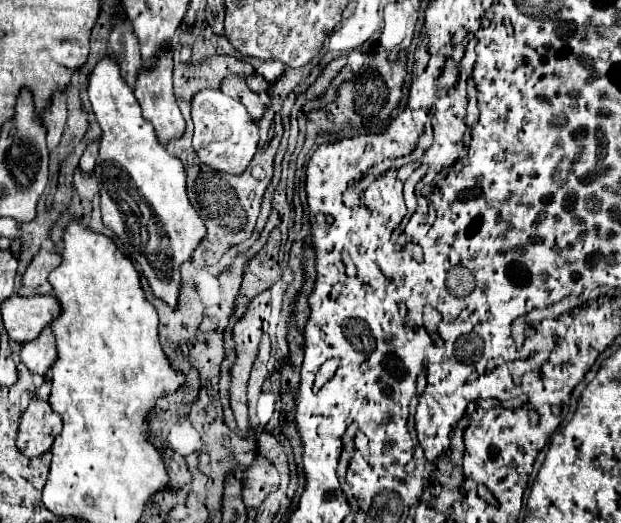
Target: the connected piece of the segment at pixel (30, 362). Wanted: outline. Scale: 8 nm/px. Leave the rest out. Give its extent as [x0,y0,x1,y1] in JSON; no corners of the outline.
[21,327,57,377]

